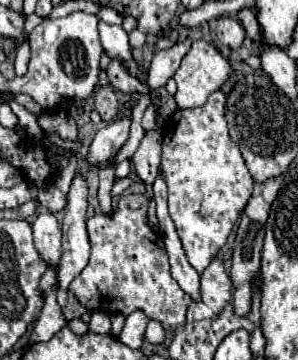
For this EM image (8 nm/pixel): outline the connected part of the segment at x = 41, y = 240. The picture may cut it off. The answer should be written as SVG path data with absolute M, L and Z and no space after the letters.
M53 213L37 215L33 223L33 243L47 266L58 271L62 254L62 231Z

